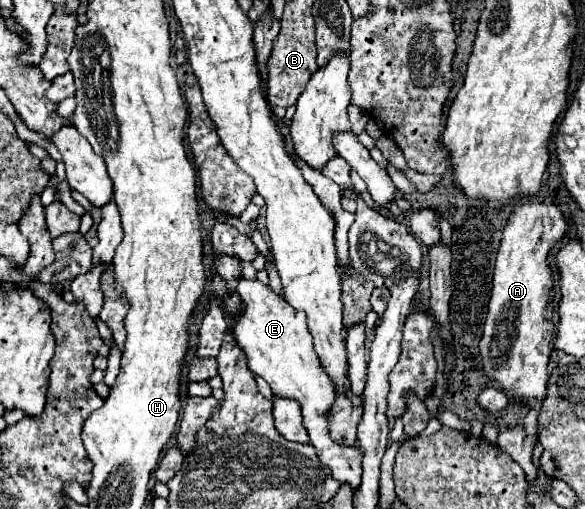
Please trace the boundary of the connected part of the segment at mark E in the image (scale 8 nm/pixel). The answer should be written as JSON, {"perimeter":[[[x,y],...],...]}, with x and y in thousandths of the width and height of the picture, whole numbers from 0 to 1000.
{"perimeter":[[[407,544],[403,576],[414,587],[417,607],[400,623],[397,658],[421,697],[424,725],[431,733],[451,741],[451,749],[462,756],[462,764],[472,776],[499,780],[513,792],[516,815],[520,815],[520,839],[530,855],[530,870],[540,878],[544,902],[564,917],[568,937],[581,949],[595,949],[602,961],[615,953],[619,937],[619,890],[612,878],[588,878],[574,874],[561,855],[557,835],[557,811],[574,780],[574,768],[568,764],[568,749],[561,749],[561,737],[554,725],[547,725],[547,705],[540,701],[533,658],[523,642],[523,623],[516,611],[506,611],[482,580],[468,576],[462,560],[451,560],[441,548],[417,548]]]}

